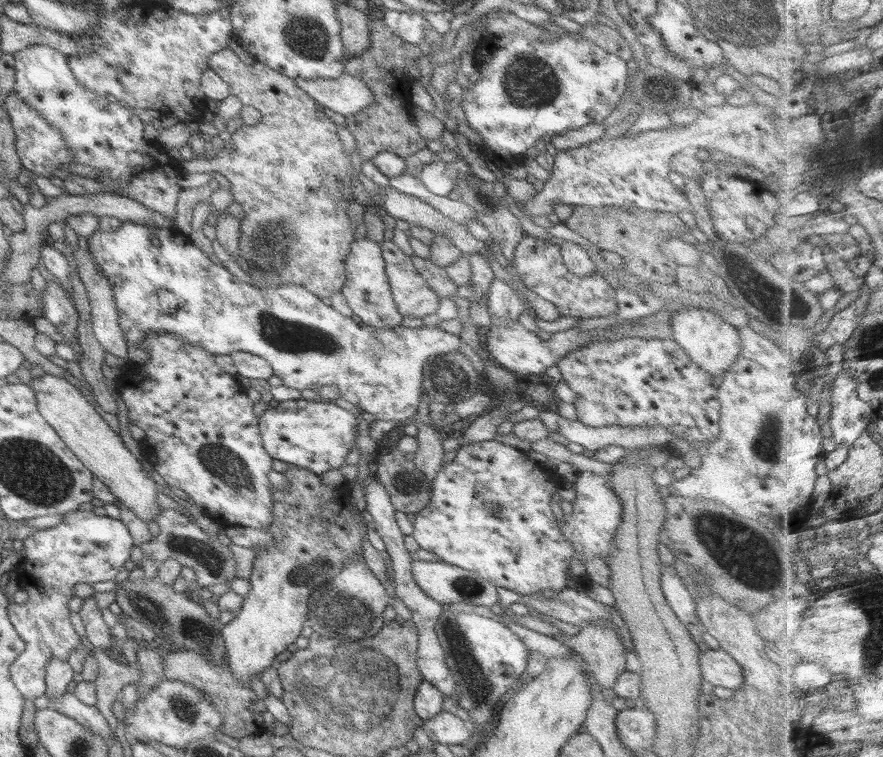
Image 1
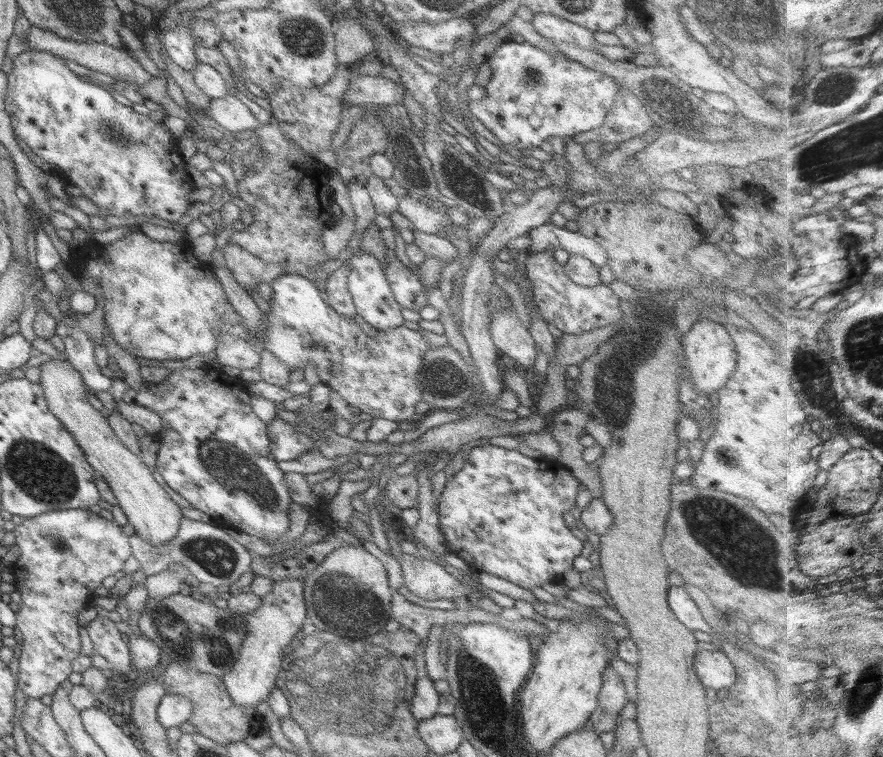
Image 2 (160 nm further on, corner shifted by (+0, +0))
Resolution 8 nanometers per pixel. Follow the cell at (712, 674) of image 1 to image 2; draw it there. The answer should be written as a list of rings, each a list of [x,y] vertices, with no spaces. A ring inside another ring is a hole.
[[[697,651],[692,667],[698,681],[711,690],[728,689],[736,679],[733,665],[723,652]]]

